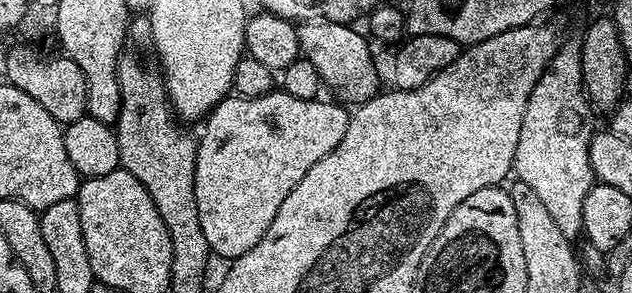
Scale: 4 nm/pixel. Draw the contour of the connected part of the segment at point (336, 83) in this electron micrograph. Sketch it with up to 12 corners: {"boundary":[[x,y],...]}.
{"boundary":[[304,21],[301,56],[339,102],[378,94],[371,42],[353,24]]}

